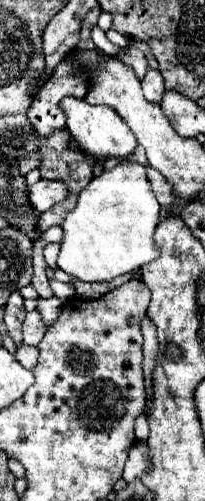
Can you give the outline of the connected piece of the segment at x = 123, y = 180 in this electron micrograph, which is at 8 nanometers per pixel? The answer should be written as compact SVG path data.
M125 162L95 176L77 198L77 206L63 222L65 236L57 266L83 282L111 282L117 276L139 270L159 256L153 240L161 206L137 162Z

